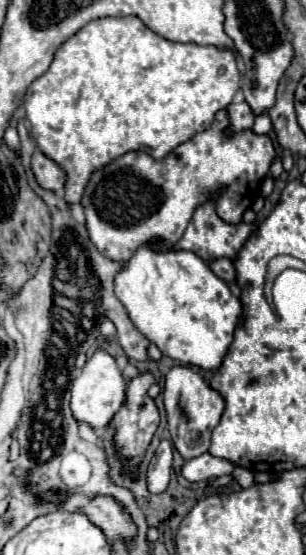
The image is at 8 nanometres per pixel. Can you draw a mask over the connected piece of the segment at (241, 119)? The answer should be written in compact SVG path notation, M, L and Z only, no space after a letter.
M247 102L229 104L227 116L231 116L231 132L243 132L253 126L253 114L251 114L251 108Z

